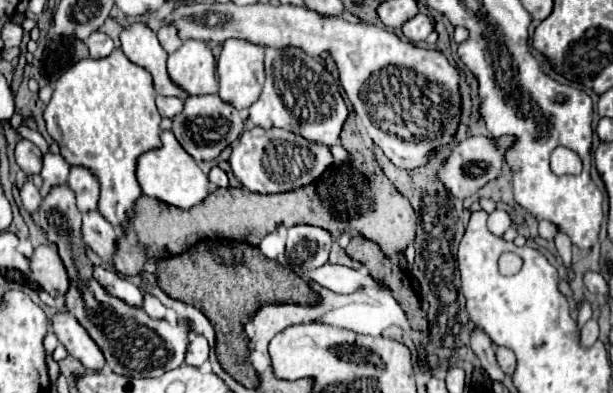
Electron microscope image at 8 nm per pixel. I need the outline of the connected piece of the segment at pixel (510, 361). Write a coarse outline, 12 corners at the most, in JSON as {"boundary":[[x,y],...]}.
{"boundary":[[497,348],[497,362],[507,376],[515,372],[515,354]]}

